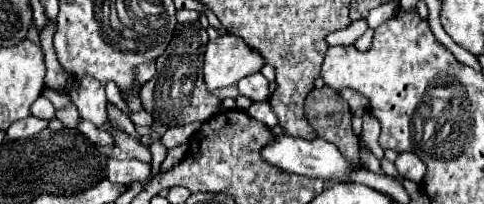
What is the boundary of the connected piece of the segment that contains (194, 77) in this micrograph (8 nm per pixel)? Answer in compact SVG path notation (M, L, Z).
M199 21L177 23L165 55L157 59L157 75L149 79L149 83L145 83L145 87L139 91L143 109L153 115L155 123L179 127L195 121L207 121L221 111L221 101L205 87L205 81L201 79L201 63L207 43L207 31Z

